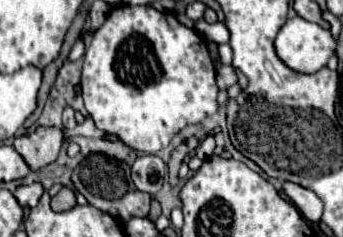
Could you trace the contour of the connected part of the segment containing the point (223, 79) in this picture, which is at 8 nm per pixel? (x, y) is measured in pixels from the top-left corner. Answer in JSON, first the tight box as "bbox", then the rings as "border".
{"bbox":[216,65,238,89],"border":[[[222,65],[222,67],[218,69],[216,81],[218,81],[218,87],[220,87],[220,89],[228,89],[230,85],[238,83],[236,73],[234,73],[234,67],[232,67],[232,65]]]}

